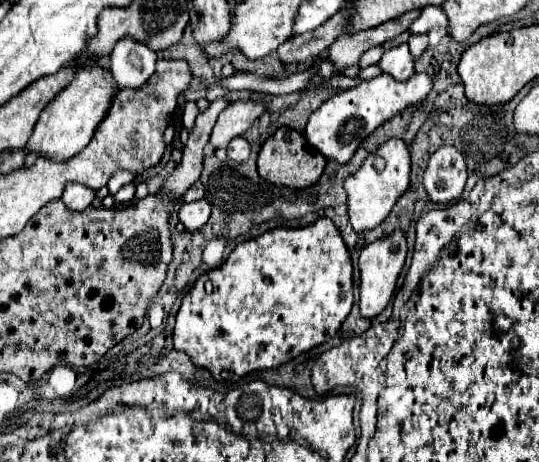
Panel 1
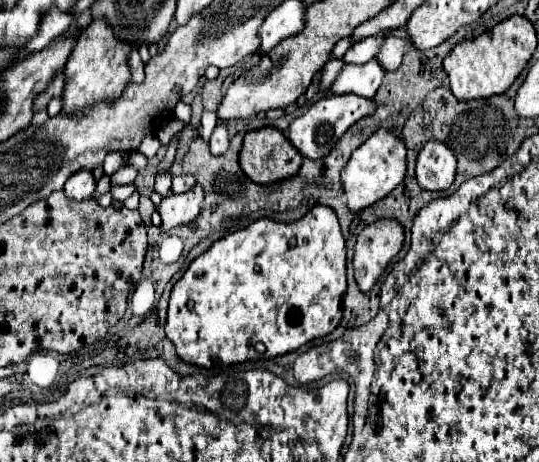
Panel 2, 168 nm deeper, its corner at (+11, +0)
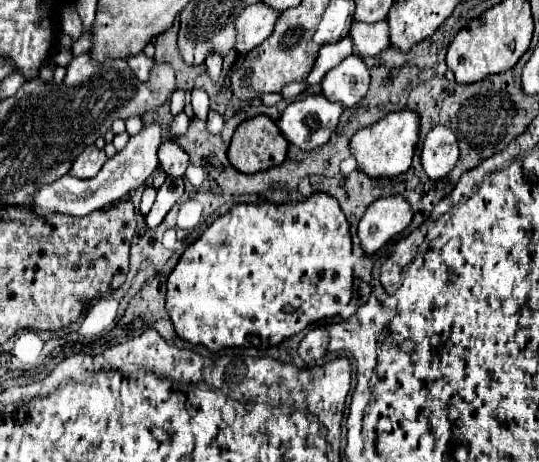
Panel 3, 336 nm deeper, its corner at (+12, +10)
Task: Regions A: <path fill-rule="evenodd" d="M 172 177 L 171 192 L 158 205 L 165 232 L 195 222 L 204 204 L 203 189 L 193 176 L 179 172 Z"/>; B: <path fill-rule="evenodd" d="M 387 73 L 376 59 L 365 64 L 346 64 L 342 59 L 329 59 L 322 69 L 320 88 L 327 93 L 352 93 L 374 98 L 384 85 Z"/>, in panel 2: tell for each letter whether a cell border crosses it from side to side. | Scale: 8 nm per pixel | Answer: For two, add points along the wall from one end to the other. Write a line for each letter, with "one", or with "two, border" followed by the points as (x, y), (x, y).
A: two, border (198, 183), (181, 193), (171, 193)
B: two, border (346, 64), (332, 82), (329, 88), (330, 91)

